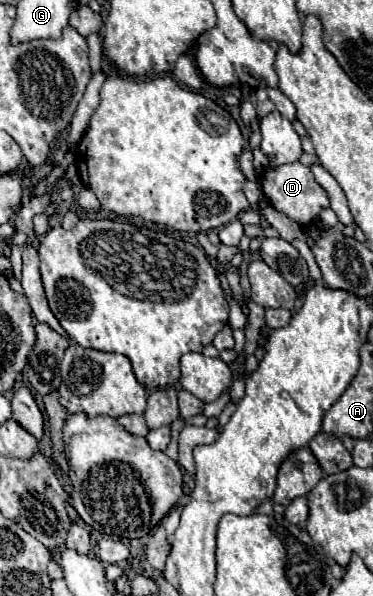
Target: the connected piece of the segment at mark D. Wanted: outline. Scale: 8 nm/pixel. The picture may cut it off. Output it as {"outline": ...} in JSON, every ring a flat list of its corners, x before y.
{"outline":[[293,162,293,164,279,166,279,168,271,168,271,170,267,170,267,172,261,176,259,182,261,182,263,194,265,194,265,198,269,200,269,204,271,204,277,212,289,216,293,222,297,222,297,224,301,224,301,226,307,226,307,224,311,224,313,220,317,220,319,212,329,206,329,200,327,200,325,190,315,182,313,172,311,172,307,166,303,166,301,162]]}

